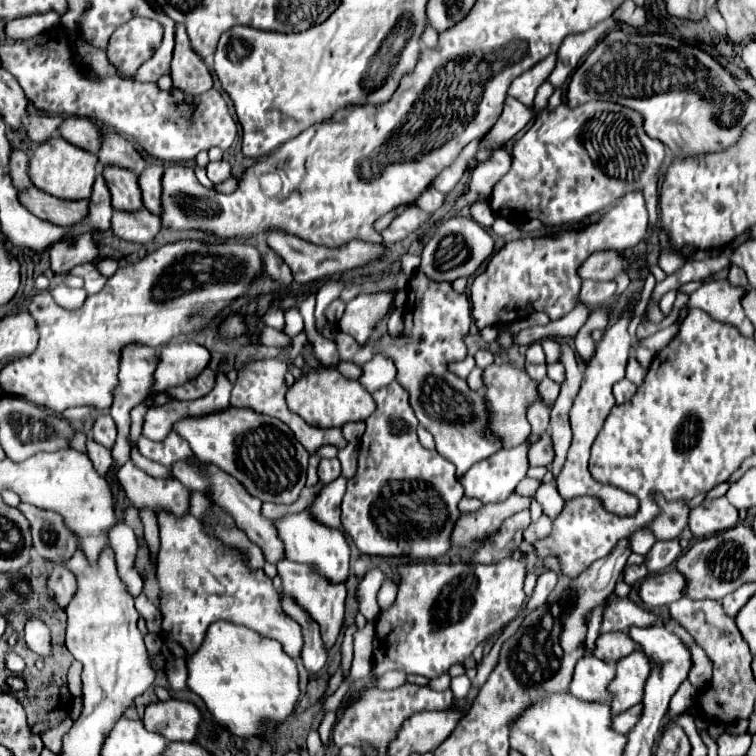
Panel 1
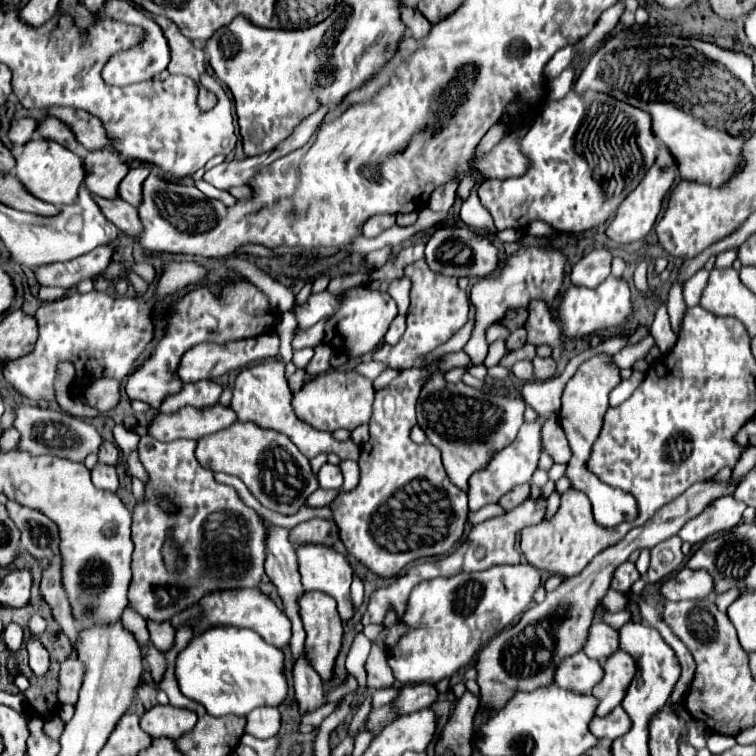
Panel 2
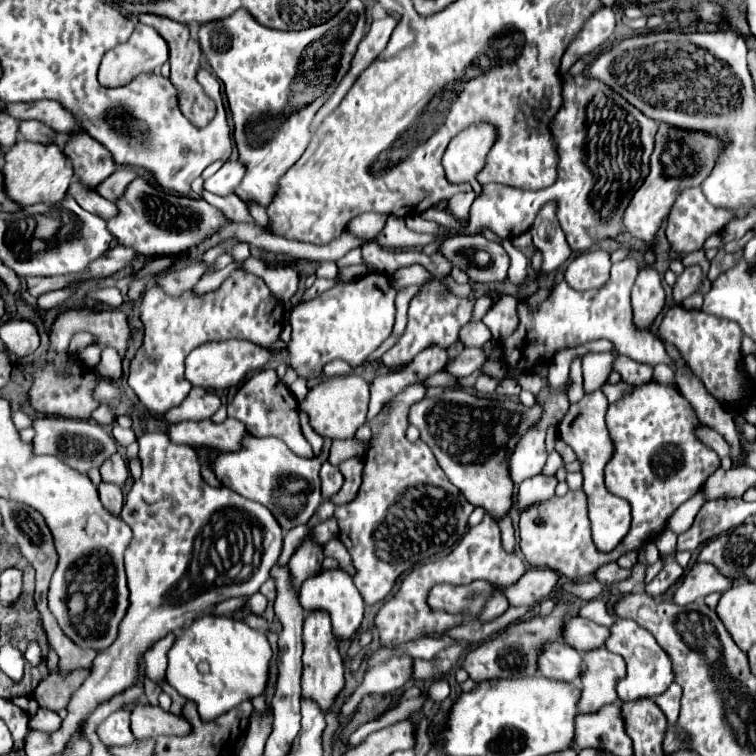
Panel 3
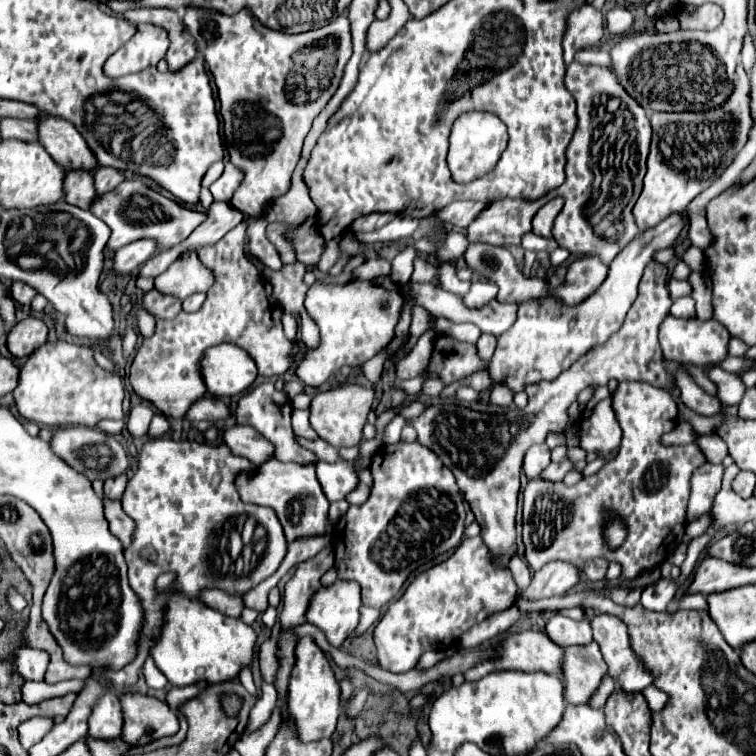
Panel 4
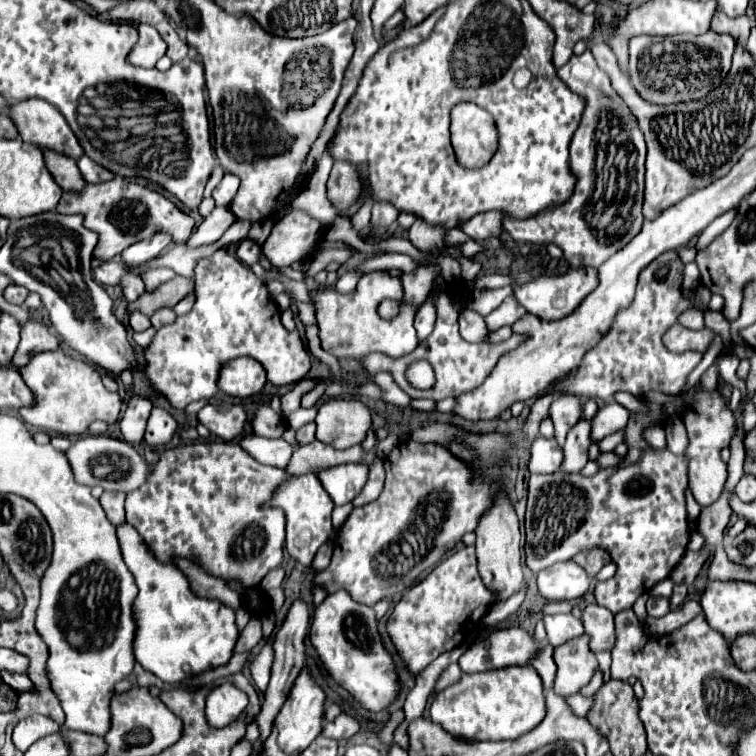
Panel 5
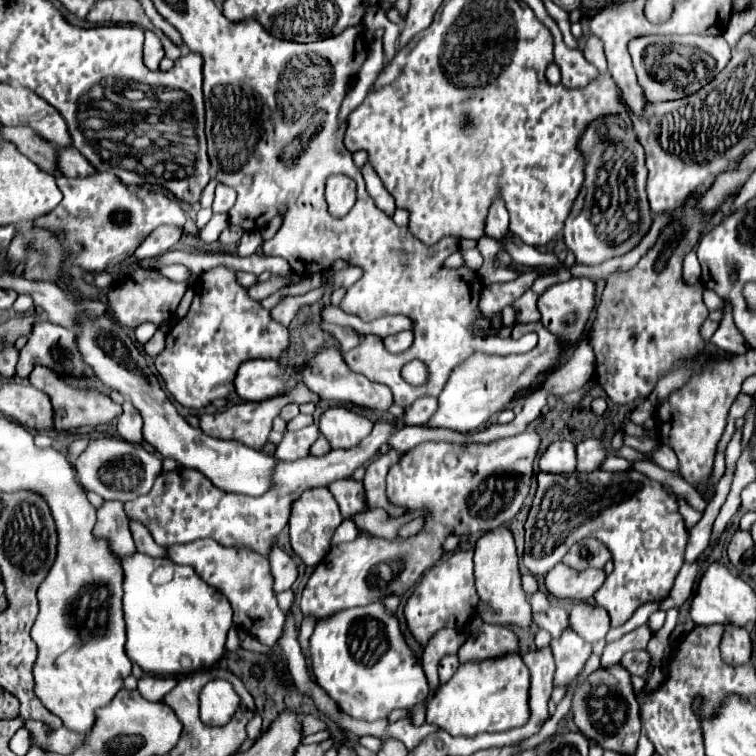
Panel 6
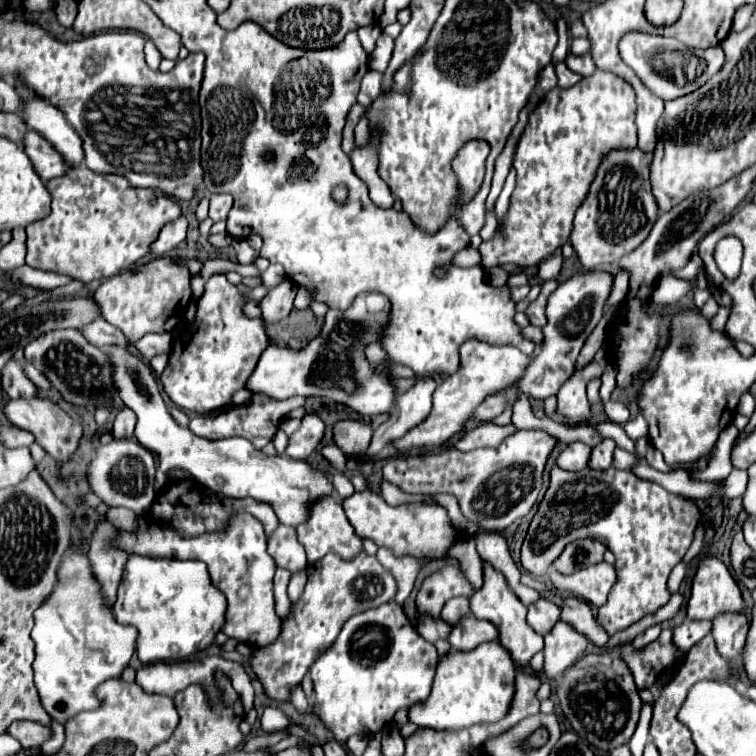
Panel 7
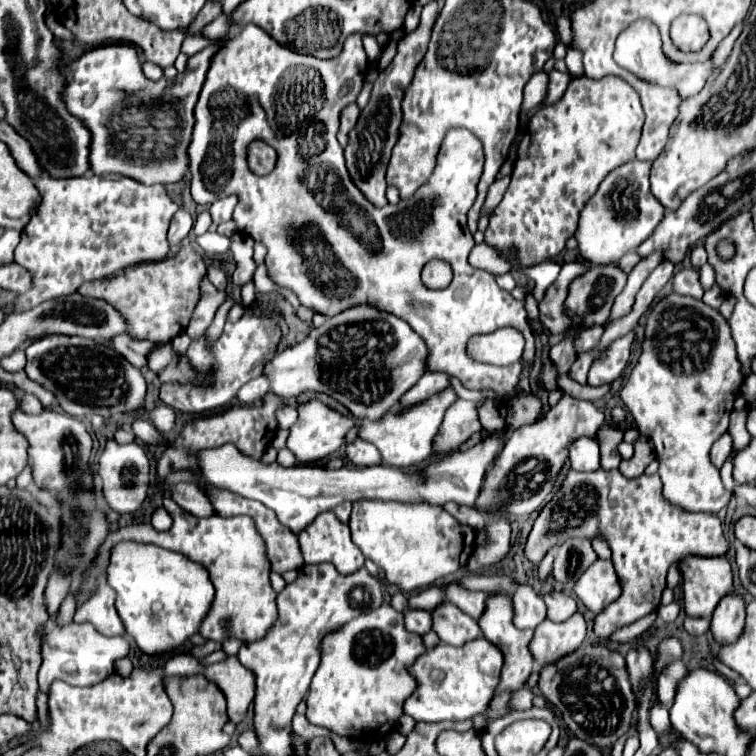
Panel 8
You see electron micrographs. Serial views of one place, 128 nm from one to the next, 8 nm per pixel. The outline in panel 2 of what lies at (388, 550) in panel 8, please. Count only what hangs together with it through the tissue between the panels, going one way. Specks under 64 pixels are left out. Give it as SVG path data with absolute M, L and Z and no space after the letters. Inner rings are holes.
M326 462L320 470L318 470L318 482L320 482L320 486L322 488L340 488L342 486L342 472L340 472L340 468L338 466L334 466L334 464L330 464L330 462Z

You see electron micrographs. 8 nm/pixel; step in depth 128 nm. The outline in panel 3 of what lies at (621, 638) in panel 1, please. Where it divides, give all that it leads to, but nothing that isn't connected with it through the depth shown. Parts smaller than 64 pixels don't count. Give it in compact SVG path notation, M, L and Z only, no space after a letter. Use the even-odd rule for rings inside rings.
M574 616L570 622L566 622L566 644L574 646L580 652L590 652L596 648L602 648L610 636L610 628L600 626L596 622L590 622L586 618Z

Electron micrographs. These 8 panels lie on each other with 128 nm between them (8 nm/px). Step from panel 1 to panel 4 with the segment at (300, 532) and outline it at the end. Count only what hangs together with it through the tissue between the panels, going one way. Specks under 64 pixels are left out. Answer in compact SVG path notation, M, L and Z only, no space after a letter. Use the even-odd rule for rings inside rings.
M336 580L330 586L320 586L310 598L306 620L318 626L334 646L344 642L358 626L360 586L352 580Z

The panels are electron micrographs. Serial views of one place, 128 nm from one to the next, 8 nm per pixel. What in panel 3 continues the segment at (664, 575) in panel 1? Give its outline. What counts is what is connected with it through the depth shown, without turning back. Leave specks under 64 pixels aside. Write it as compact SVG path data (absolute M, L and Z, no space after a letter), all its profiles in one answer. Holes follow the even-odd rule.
M696 562L680 580L680 586L674 592L676 604L690 604L694 600L706 598L714 592L724 592L730 588L730 580L720 574L716 566L710 566L706 562Z

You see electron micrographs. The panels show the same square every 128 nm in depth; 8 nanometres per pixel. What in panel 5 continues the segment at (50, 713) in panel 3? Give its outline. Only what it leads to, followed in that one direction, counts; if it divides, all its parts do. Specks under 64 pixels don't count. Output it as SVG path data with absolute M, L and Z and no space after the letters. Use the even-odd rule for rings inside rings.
M30 716L30 718L24 718L22 722L16 724L14 728L14 744L18 750L26 752L36 740L40 740L42 736L48 736L48 734L54 734L60 730L60 724L56 724L54 720L50 720L48 716Z

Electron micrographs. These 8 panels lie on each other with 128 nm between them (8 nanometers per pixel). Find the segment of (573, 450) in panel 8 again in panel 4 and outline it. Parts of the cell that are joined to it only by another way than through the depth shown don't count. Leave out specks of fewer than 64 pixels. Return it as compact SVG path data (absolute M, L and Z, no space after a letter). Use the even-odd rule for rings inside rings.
M538 444L538 446L530 446L526 450L526 456L524 456L524 464L522 464L522 470L526 474L528 480L532 478L538 478L538 474L550 464L550 448L546 444Z

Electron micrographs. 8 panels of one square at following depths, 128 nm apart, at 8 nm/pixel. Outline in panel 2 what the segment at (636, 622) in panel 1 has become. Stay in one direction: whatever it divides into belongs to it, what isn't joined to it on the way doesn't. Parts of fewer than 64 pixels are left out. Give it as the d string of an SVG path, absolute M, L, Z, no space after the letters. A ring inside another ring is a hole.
M620 610L620 612L604 612L602 614L602 620L612 626L614 630L622 628L626 622L630 622L630 612L628 610Z

